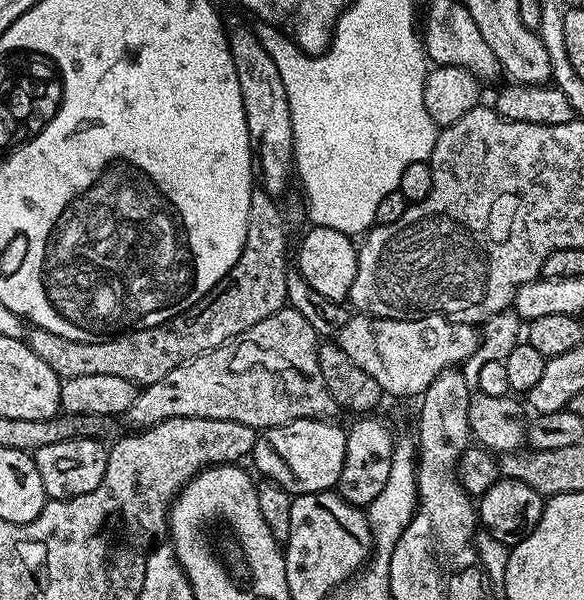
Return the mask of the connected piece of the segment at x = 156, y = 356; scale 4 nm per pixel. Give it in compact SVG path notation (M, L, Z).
M252 186L249 197L249 221L245 229L245 245L241 249L241 257L221 277L221 281L205 297L201 297L188 311L174 315L169 321L161 321L161 325L153 325L145 329L132 329L114 337L89 341L73 341L69 337L61 337L57 333L49 333L49 329L41 329L32 326L26 332L25 342L53 373L59 375L60 380L73 377L85 377L87 375L112 375L113 377L125 377L125 381L133 381L136 385L148 385L157 382L167 373L171 373L178 366L183 366L199 355L209 354L219 347L237 339L253 325L265 321L269 316L277 313L287 303L287 223L283 220L283 211L278 207L276 196L270 195L264 187Z

